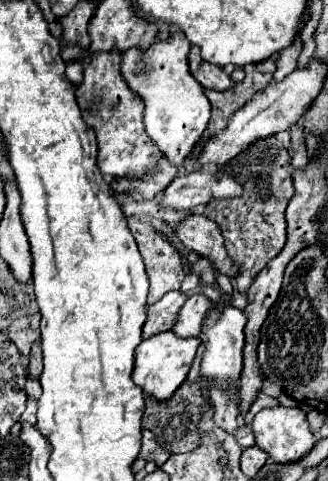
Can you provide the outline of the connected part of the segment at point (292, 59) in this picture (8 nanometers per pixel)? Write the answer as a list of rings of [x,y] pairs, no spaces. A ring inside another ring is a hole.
[[[297,35],[295,41],[293,41],[289,47],[285,47],[285,49],[279,51],[277,71],[273,73],[273,79],[275,79],[275,81],[283,81],[293,69],[297,69],[297,59],[299,59],[299,55],[301,55],[301,49],[303,49],[303,41],[301,41],[301,37]]]

